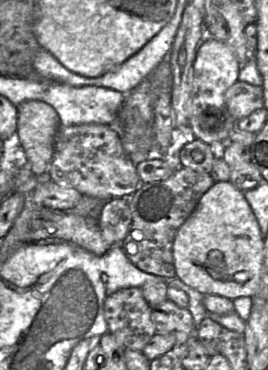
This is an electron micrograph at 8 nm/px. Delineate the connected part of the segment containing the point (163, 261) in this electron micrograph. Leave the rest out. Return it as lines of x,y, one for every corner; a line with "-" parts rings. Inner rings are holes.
179,166
164,180
140,184
130,197
132,222
127,236
121,243
128,259
148,274
166,278
176,277
172,252
175,235
214,182
210,173

